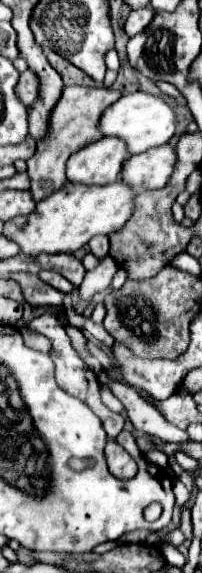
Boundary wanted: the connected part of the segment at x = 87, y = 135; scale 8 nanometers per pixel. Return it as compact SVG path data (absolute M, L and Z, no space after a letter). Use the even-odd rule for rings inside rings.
M70 85L64 87L56 109L52 111L52 133L48 133L48 141L40 141L36 149L36 157L28 161L28 177L30 177L30 195L34 203L40 203L48 195L56 193L64 187L66 179L66 161L68 157L82 149L84 145L98 141L102 137L98 123L102 113L122 97L122 91L112 87L84 87L84 85Z

